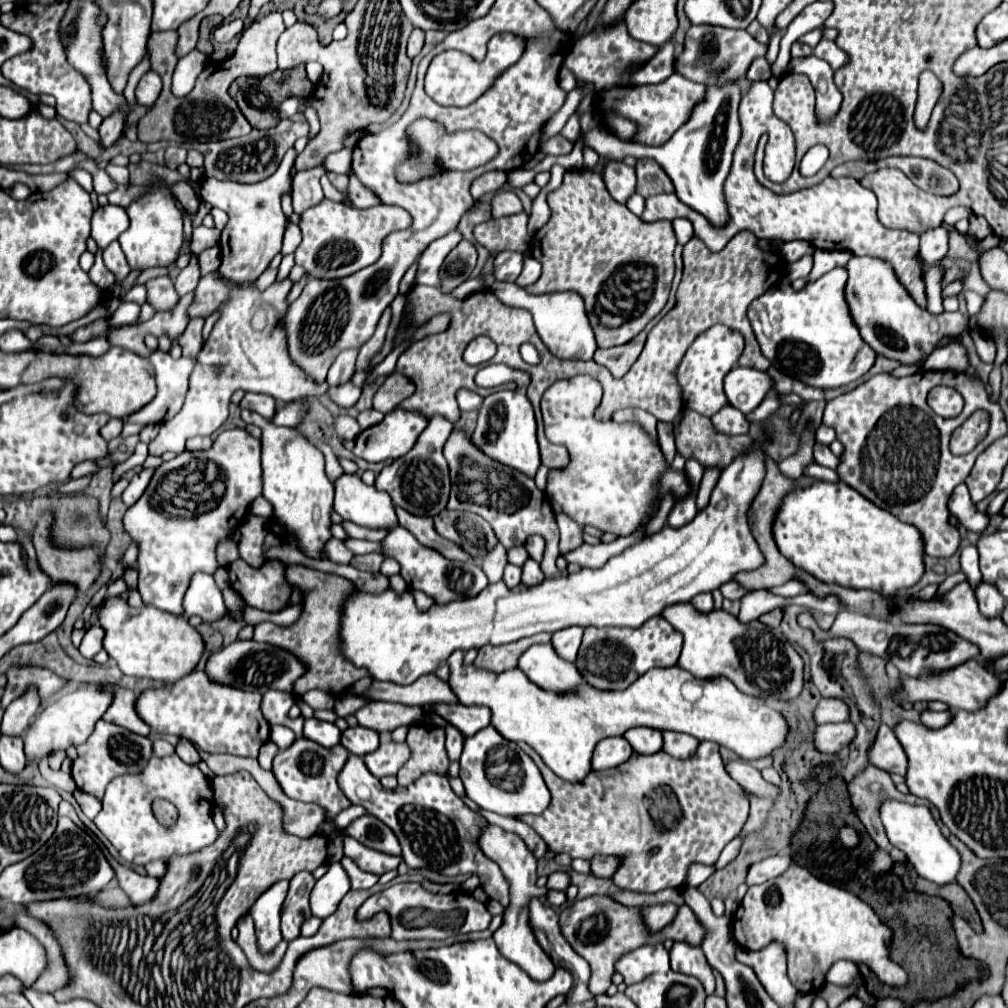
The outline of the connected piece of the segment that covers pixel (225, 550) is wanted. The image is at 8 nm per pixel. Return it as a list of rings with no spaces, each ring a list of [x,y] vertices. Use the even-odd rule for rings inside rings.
[[[223,539],[223,543],[219,543],[217,559],[221,567],[229,567],[237,559],[237,543],[233,539]]]

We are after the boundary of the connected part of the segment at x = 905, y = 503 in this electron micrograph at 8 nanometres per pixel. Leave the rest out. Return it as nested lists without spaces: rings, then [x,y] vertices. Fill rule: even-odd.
[[[919,371],[903,379],[881,373],[829,401],[823,423],[833,427],[837,439],[843,443],[843,455],[837,467],[839,479],[877,507],[915,525],[923,535],[925,555],[951,557],[959,547],[959,531],[949,525],[947,499],[965,481],[977,455],[1007,433],[1003,411],[997,403],[989,401],[983,383],[971,381],[969,375],[957,371]],[[935,385],[953,387],[963,395],[965,409],[957,419],[937,417],[927,405],[927,393]],[[975,411],[989,413],[989,431],[971,453],[957,457],[949,451],[951,431],[961,427]]]

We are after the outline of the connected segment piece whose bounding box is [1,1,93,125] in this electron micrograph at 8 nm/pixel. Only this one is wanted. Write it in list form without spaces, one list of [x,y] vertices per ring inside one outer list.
[[[21,3],[17,5],[13,11],[3,13],[1,15],[1,25],[21,33],[21,35],[29,35],[33,45],[27,53],[15,55],[9,61],[3,63],[1,73],[13,81],[17,87],[27,89],[35,95],[39,93],[49,93],[57,99],[57,113],[63,119],[75,121],[75,123],[87,123],[89,113],[93,111],[91,107],[91,87],[87,83],[87,79],[81,75],[81,71],[75,71],[75,67],[71,67],[67,63],[67,51],[61,43],[61,33],[59,33],[59,23],[63,19],[67,11],[67,3],[51,3],[51,5],[39,5],[39,3]]]

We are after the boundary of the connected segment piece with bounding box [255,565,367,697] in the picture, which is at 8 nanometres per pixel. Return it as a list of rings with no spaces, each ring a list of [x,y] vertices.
[[[289,565],[287,571],[287,581],[291,587],[299,589],[303,593],[303,615],[299,617],[299,623],[293,623],[291,627],[279,627],[275,623],[259,623],[255,625],[255,639],[265,641],[277,647],[283,647],[287,651],[293,651],[309,669],[307,673],[295,681],[295,693],[303,695],[309,689],[321,689],[331,695],[341,695],[347,691],[355,681],[367,675],[365,669],[359,669],[351,665],[349,661],[339,655],[339,619],[341,619],[341,605],[347,599],[347,595],[353,591],[353,583],[339,577],[339,575],[329,575],[323,571],[315,571],[303,565]]]

